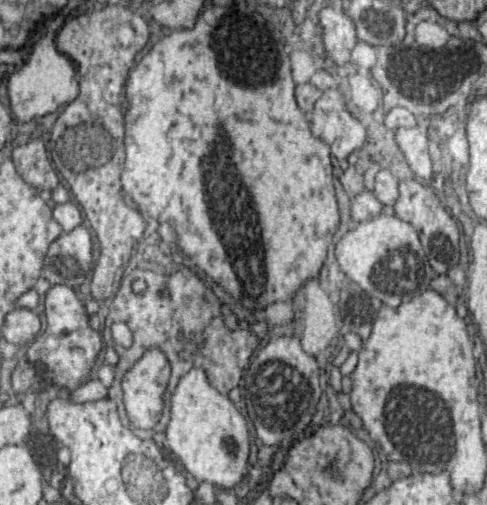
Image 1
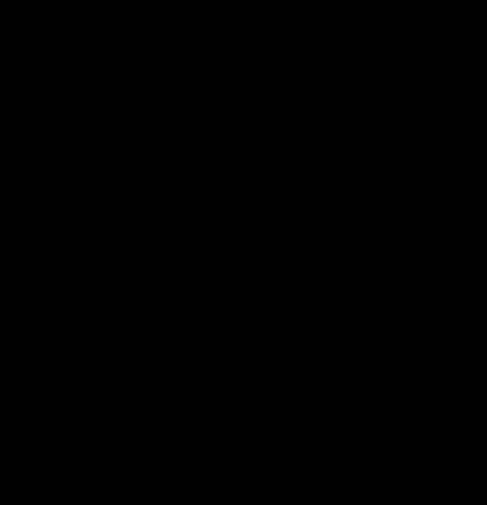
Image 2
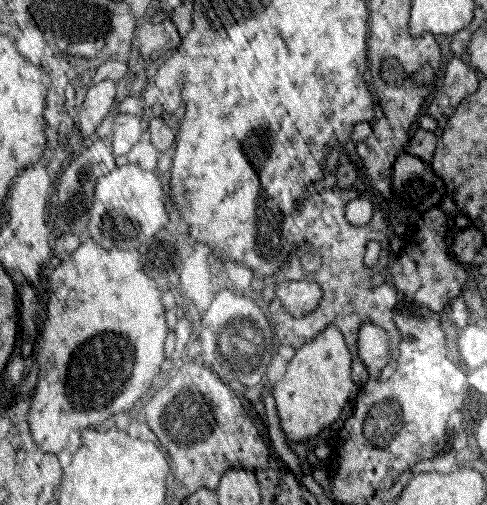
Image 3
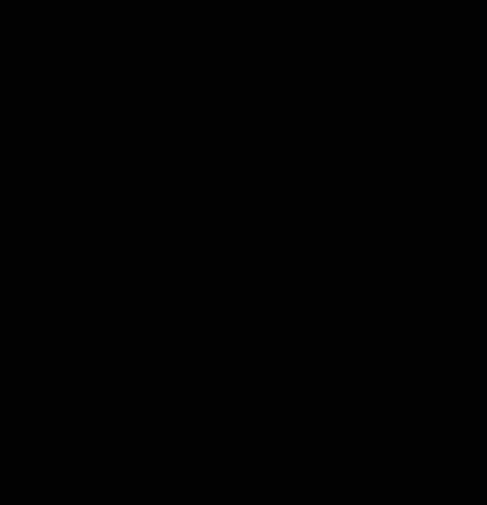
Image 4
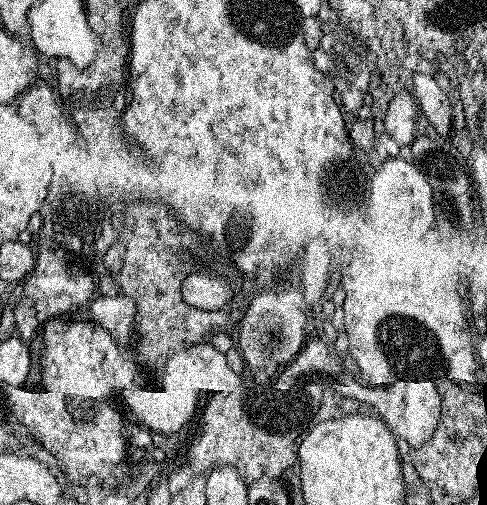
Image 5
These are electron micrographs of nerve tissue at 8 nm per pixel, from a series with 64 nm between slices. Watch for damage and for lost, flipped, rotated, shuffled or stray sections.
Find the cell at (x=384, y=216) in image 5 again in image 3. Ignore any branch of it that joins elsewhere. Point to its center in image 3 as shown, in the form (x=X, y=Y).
(x=129, y=207)

